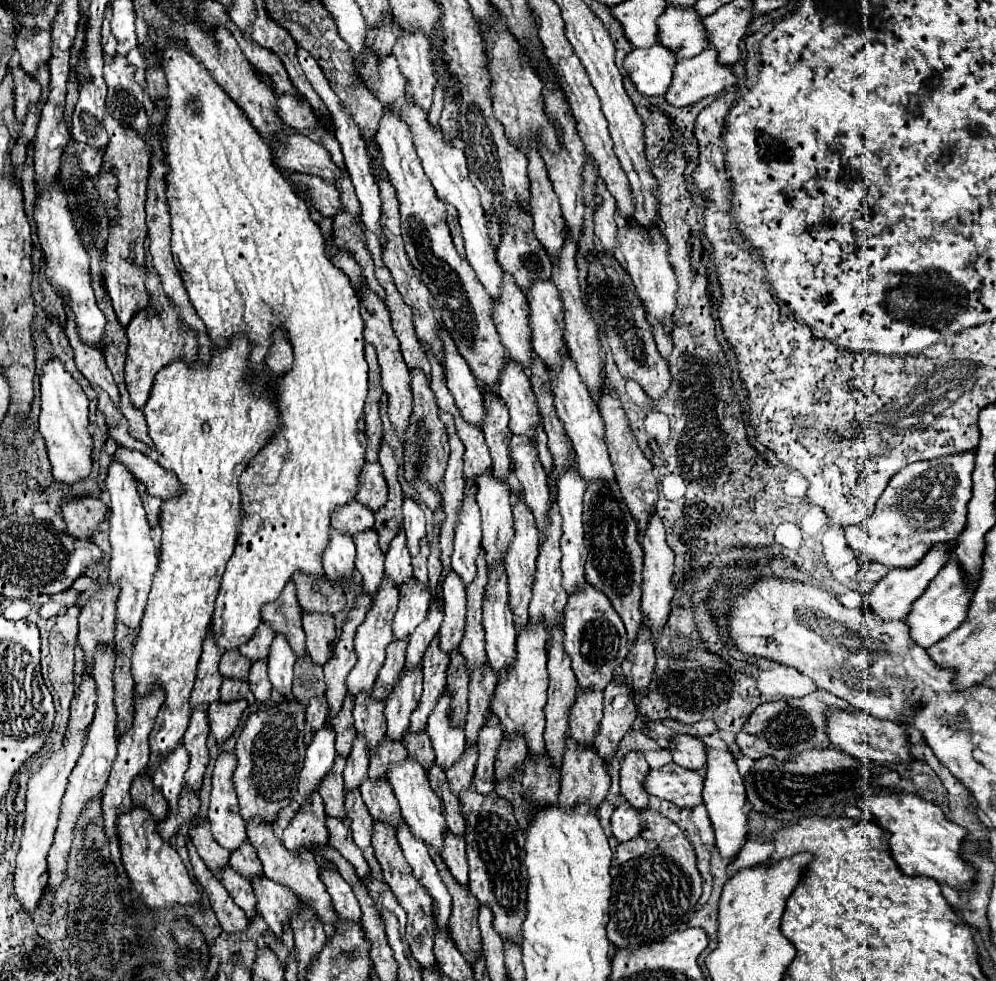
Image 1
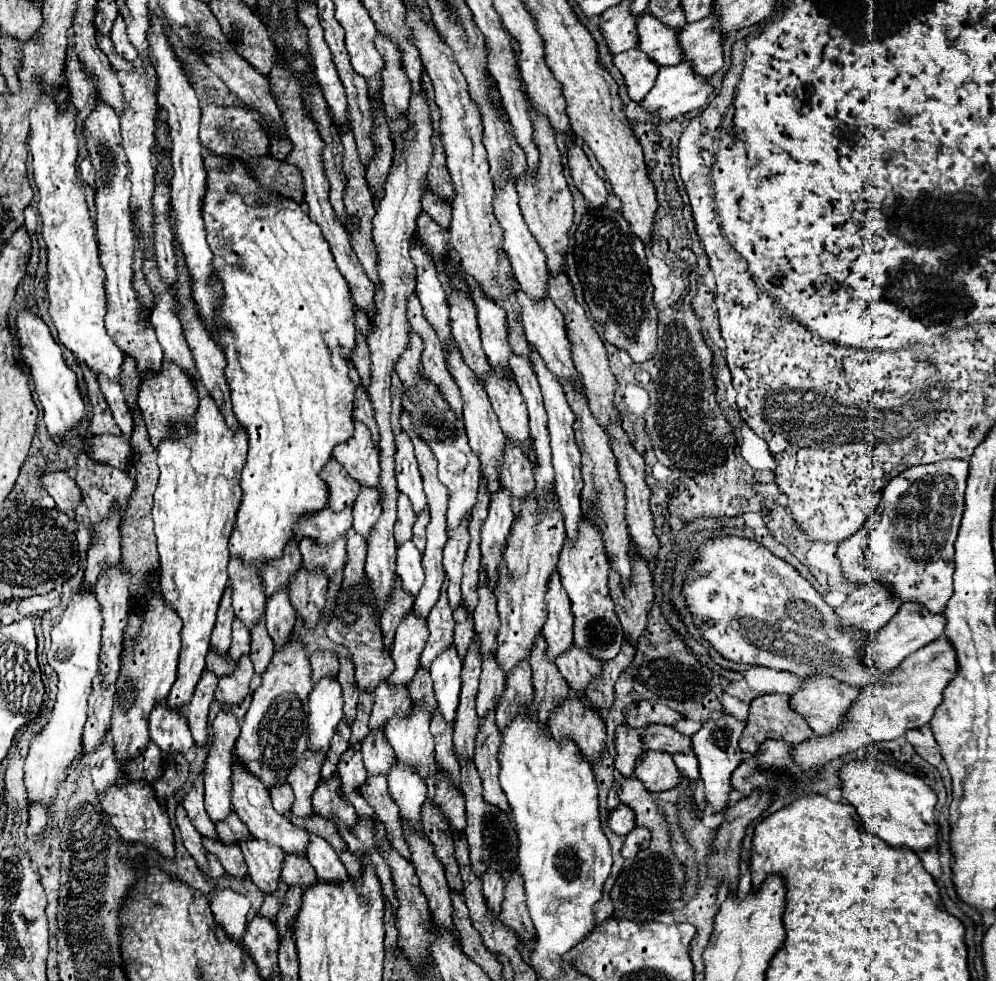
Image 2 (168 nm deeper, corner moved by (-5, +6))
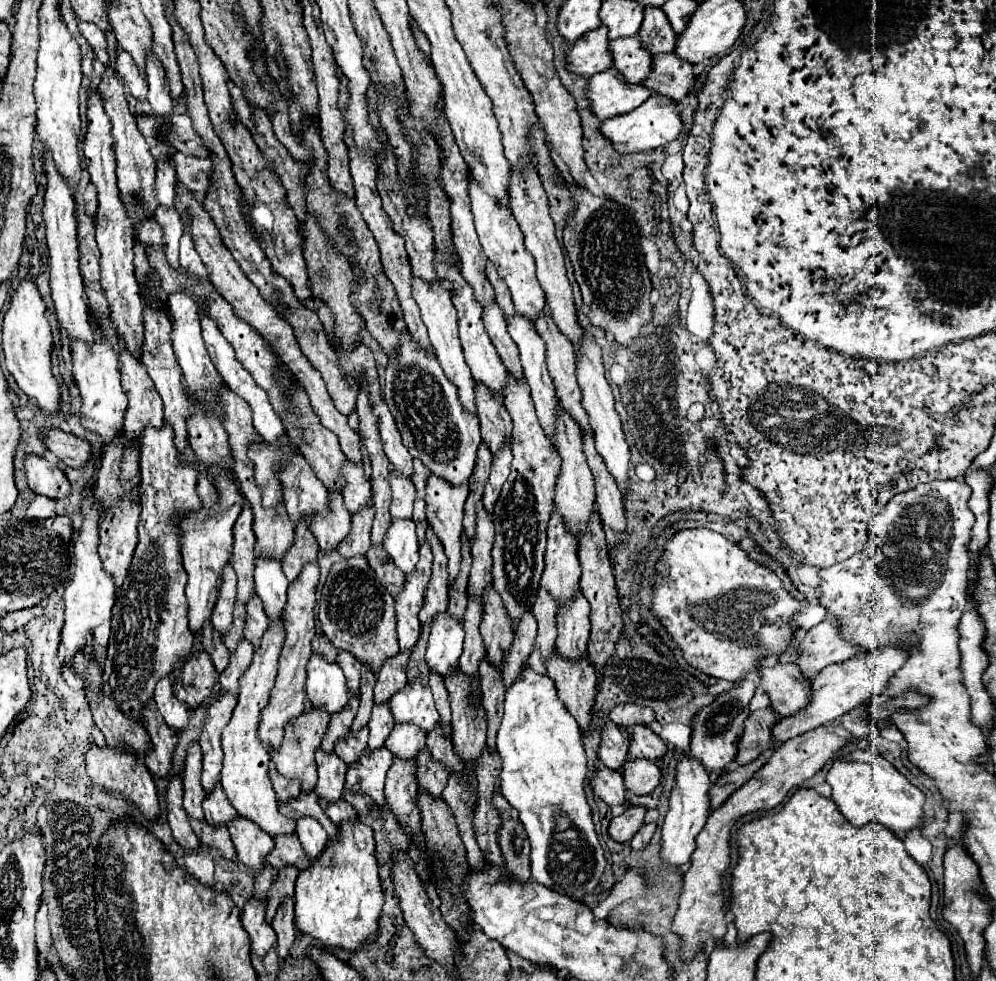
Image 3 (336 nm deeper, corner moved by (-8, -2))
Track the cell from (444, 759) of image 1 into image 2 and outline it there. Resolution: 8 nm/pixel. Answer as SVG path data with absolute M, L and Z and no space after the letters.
M451 645L451 649L445 649L439 657L435 657L435 661L431 661L429 675L433 679L439 711L449 723L455 721L455 709L459 705L459 691L461 691L459 673L461 673L461 659L457 655L455 645Z

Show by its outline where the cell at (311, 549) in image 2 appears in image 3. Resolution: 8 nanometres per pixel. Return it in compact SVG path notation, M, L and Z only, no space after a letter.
M330 493L330 505L334 505L334 513L330 513L330 517L314 517L314 521L310 523L310 531L316 537L320 551L324 553L338 549L342 537L346 537L350 531L352 519L348 509L344 507L340 493Z

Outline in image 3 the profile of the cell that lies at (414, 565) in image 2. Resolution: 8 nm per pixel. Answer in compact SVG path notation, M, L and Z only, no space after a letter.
M392 521L384 537L384 549L390 553L398 569L402 569L406 575L412 575L418 563L418 539L414 521Z

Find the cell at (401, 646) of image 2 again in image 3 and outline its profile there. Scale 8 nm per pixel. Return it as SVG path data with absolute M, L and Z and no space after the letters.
M428 541L420 547L420 561L414 577L406 577L404 591L396 599L396 615L398 615L398 643L400 651L412 651L418 637L420 637L420 621L418 613L426 599L426 587L432 573L432 551Z

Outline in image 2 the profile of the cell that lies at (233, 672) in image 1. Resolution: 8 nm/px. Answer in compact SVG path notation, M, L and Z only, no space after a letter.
M235 617L235 621L233 621L233 641L231 641L229 657L231 657L233 661L237 661L241 655L249 653L249 647L251 647L251 635L249 635L249 629L243 625L241 619Z

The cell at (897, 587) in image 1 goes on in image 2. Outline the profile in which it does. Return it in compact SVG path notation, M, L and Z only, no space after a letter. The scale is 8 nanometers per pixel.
M861 585L855 587L847 601L835 607L835 615L841 627L853 627L865 633L877 633L899 611L901 603L891 597L885 585Z

